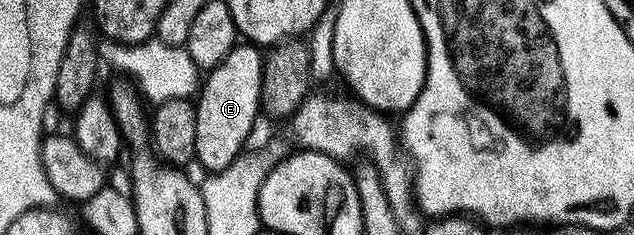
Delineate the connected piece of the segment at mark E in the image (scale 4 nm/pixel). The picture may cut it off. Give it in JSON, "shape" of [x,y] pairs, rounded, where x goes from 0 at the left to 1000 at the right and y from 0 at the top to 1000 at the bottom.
{"shape":[[[394,179],[372,183],[371,209],[345,268],[341,289],[331,294],[319,345],[311,391],[311,621],[308,626],[308,681],[322,715],[322,736],[347,732],[385,643],[390,591],[396,579],[396,540],[402,528],[402,489],[410,489],[412,447],[412,332],[415,328],[416,226]]]}

